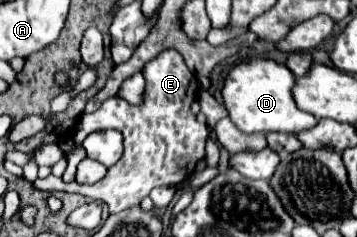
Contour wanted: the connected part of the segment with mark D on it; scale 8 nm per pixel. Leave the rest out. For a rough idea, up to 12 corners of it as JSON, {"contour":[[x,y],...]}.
{"contour":[[285,64],[231,68],[223,102],[239,130],[299,134],[317,118],[293,100]]}

